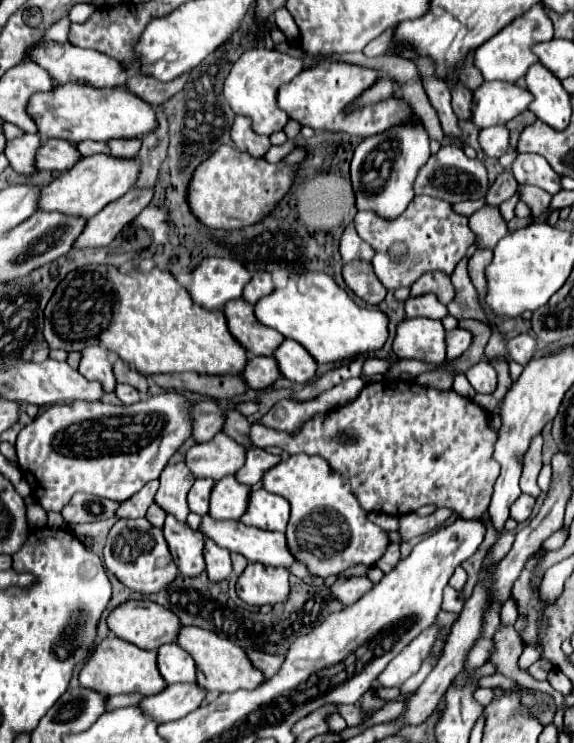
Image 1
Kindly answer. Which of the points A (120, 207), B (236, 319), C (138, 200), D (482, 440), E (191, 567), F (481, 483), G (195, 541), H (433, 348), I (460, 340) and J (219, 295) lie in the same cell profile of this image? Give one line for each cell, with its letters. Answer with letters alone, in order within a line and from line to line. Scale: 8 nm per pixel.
A C
B
D F
E G
H
I
J

